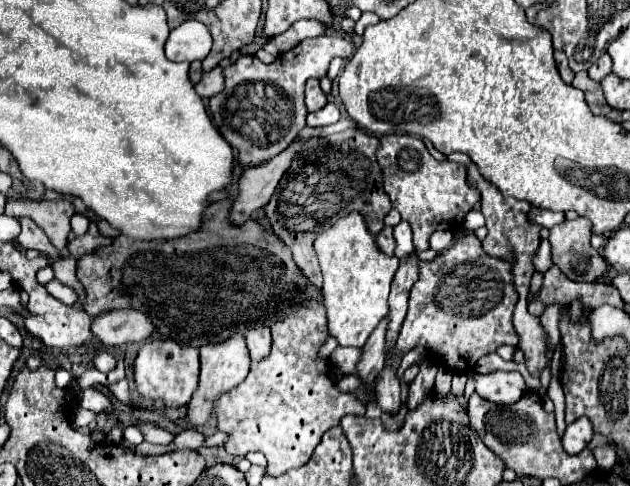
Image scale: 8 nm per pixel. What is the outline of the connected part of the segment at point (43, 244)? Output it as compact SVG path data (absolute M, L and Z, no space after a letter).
M20 219L20 225L22 225L22 231L20 231L20 235L18 235L16 241L24 249L36 249L42 255L46 255L50 261L60 261L62 259L62 253L58 253L58 249L50 243L50 239L46 237L46 233L34 221Z

